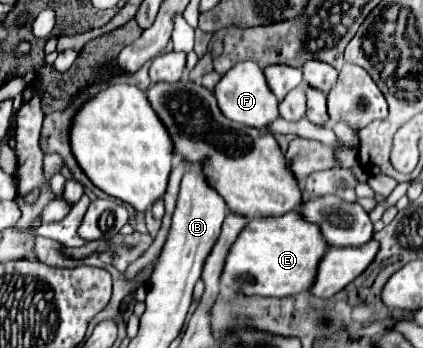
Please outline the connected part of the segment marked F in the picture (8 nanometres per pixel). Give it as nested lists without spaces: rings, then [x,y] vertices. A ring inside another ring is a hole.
[[[242,61],[242,63],[234,65],[218,81],[218,85],[214,87],[214,95],[218,99],[220,111],[236,123],[244,123],[244,125],[256,127],[256,129],[266,129],[274,119],[278,119],[278,99],[268,89],[262,69],[254,61]]]

